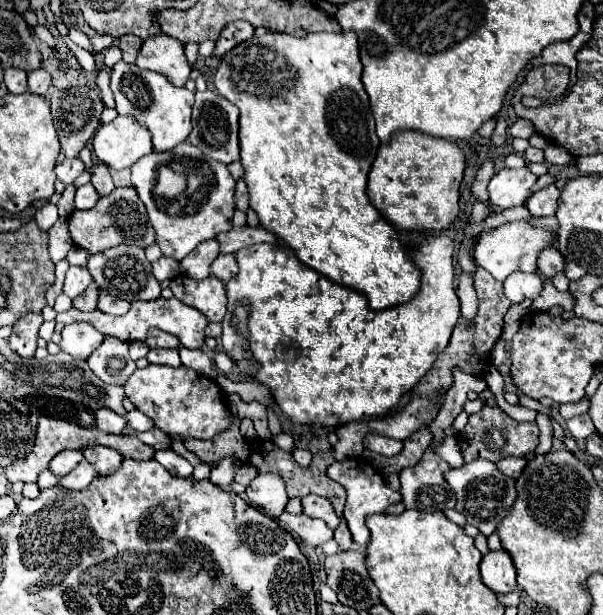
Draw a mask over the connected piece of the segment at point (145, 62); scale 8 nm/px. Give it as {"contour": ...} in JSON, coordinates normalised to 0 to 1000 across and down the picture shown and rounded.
{"contour":[[[277,57],[240,63],[224,106],[274,122],[290,141],[303,141],[317,119],[317,109],[303,89],[303,70]]]}

